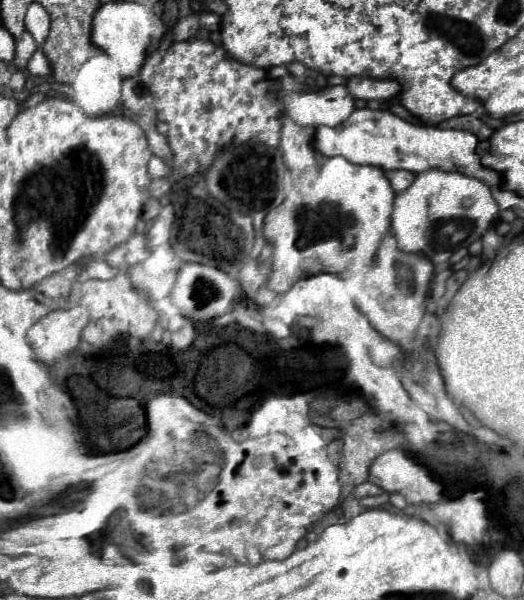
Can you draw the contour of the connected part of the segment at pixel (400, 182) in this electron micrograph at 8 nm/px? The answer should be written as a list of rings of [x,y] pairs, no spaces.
[[[395,170],[395,172],[387,172],[387,178],[389,182],[393,182],[393,190],[399,194],[409,188],[409,184],[415,180],[415,174],[407,170]]]

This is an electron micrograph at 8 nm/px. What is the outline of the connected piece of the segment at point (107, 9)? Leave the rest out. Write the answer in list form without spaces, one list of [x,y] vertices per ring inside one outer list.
[[[111,2],[99,8],[93,20],[93,32],[91,40],[95,46],[103,52],[107,52],[113,58],[119,58],[121,66],[121,76],[135,76],[139,68],[145,62],[145,52],[149,46],[149,36],[151,36],[151,26],[153,26],[153,14],[139,2]]]

